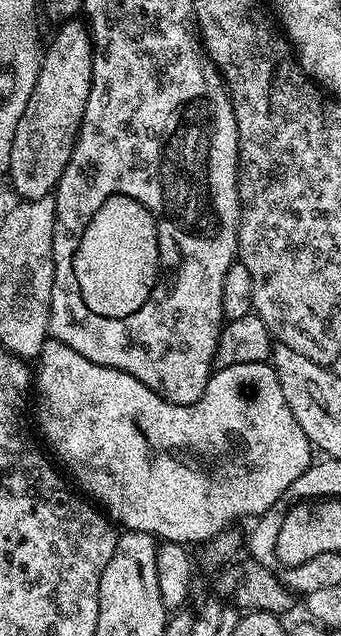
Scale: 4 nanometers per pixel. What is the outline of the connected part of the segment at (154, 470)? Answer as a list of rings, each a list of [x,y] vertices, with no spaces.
[[[55,339],[44,342],[38,364],[40,366],[34,369],[34,397],[36,393],[36,417],[40,420],[40,429],[44,432],[45,439],[52,444],[53,451],[64,460],[63,468],[65,470],[68,468],[76,476],[77,483],[85,489],[83,492],[117,526],[133,533],[148,533],[160,541],[207,543],[232,527],[228,525],[242,520],[243,517],[256,519],[267,514],[275,506],[272,504],[283,493],[287,494],[291,490],[294,479],[298,479],[298,475],[305,473],[309,465],[313,464],[314,446],[302,431],[302,427],[298,427],[298,419],[294,419],[293,413],[290,412],[290,407],[286,404],[286,395],[282,395],[282,387],[278,383],[276,370],[272,368],[271,364],[263,361],[238,363],[234,367],[216,369],[212,378],[206,383],[206,391],[202,391],[202,395],[197,401],[189,405],[170,403],[159,397],[154,391],[150,391],[150,387],[146,387],[141,381],[134,379],[134,375],[123,373],[121,369],[111,369],[105,365],[94,363],[90,359],[86,359],[86,355],[78,355],[78,351],[74,351],[74,347],[66,347],[66,343]]]

